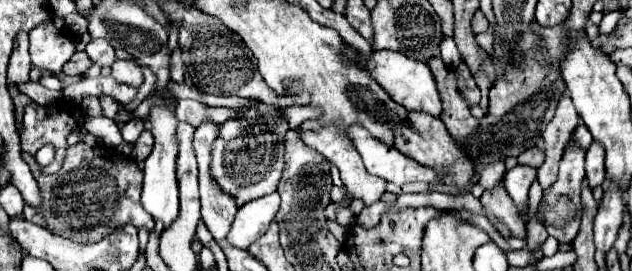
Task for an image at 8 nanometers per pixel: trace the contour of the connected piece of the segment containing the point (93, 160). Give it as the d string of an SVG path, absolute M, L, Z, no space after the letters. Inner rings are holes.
M79 143L67 149L67 157L63 167L53 175L39 173L37 161L23 153L23 161L31 167L31 173L41 191L41 207L35 209L25 205L23 217L33 221L47 231L67 237L77 243L97 243L107 237L113 229L123 227L127 223L139 227L147 227L149 231L155 227L153 217L141 205L141 189L143 189L143 171L129 157L123 157L117 149L107 147L89 147L87 143Z

